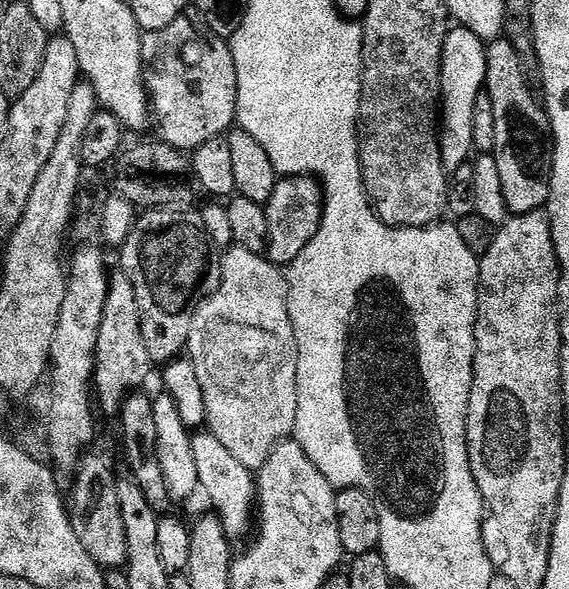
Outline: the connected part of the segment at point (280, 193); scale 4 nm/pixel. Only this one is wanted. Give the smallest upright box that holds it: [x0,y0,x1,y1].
[265,176,323,266]

